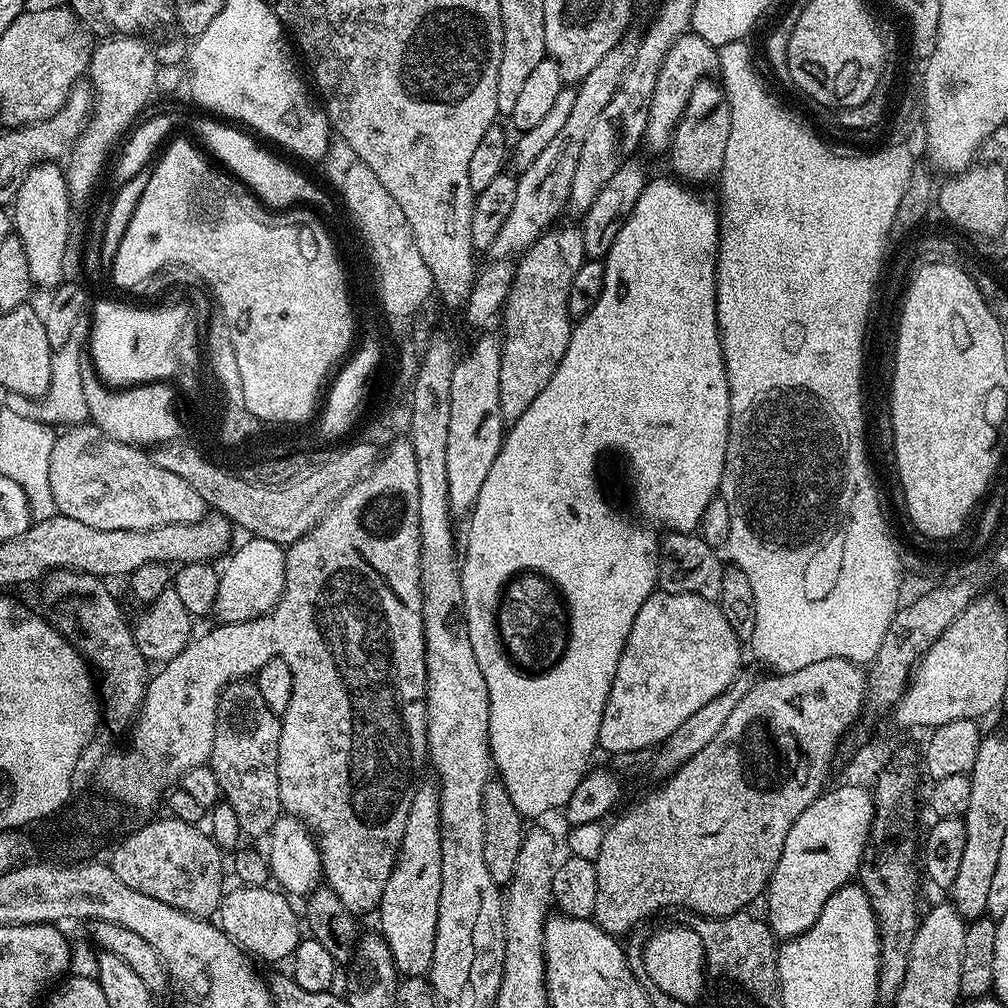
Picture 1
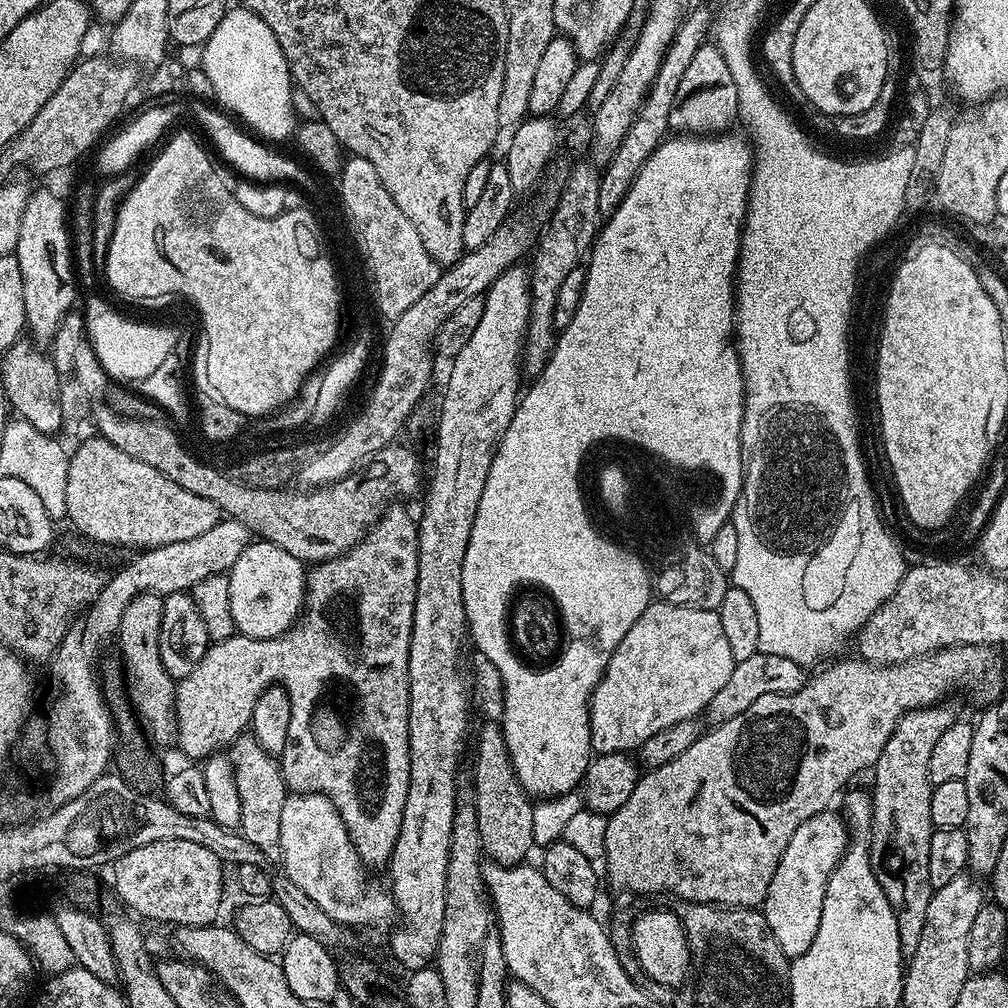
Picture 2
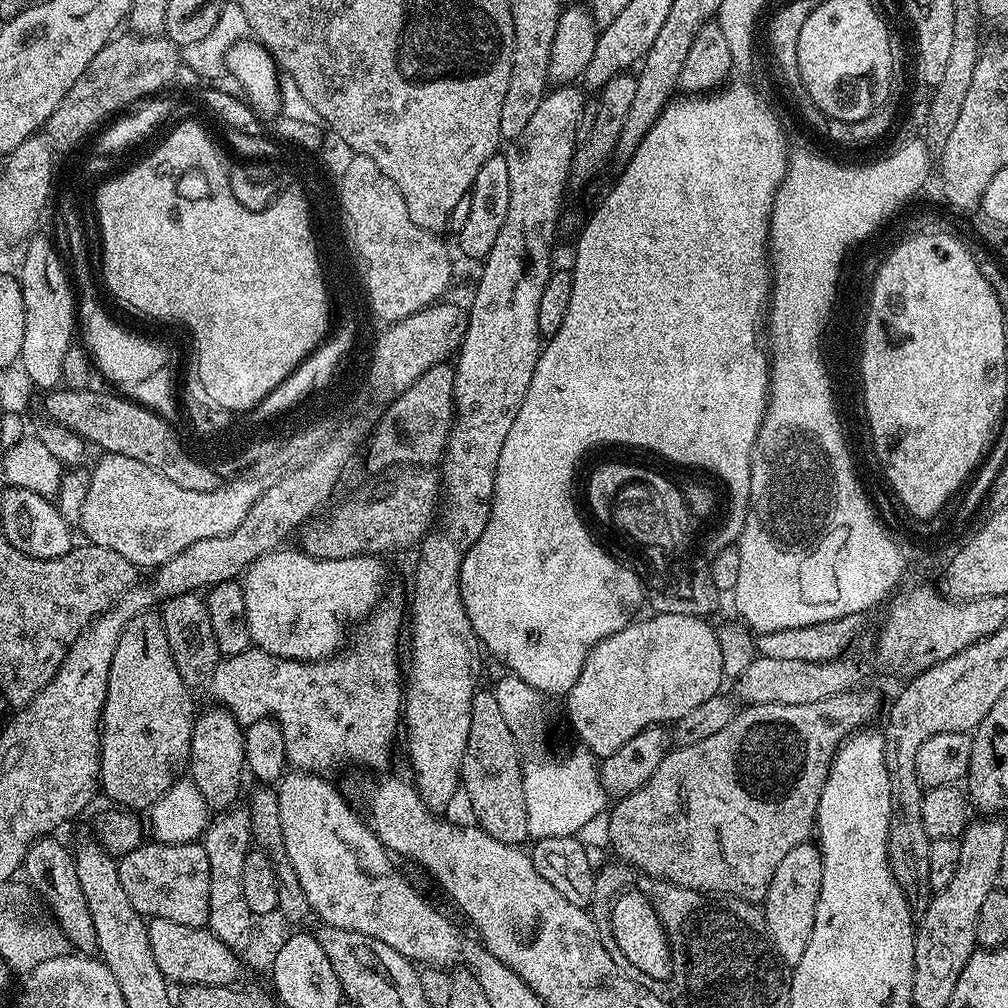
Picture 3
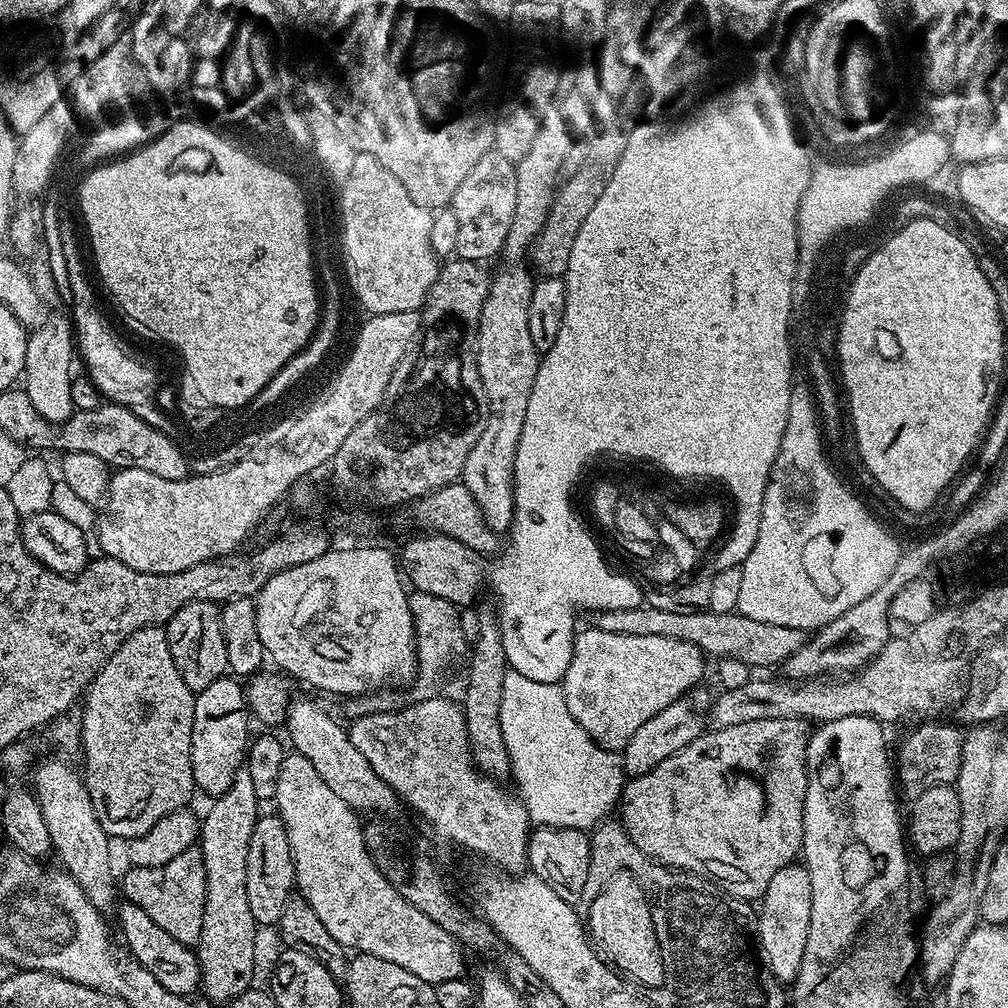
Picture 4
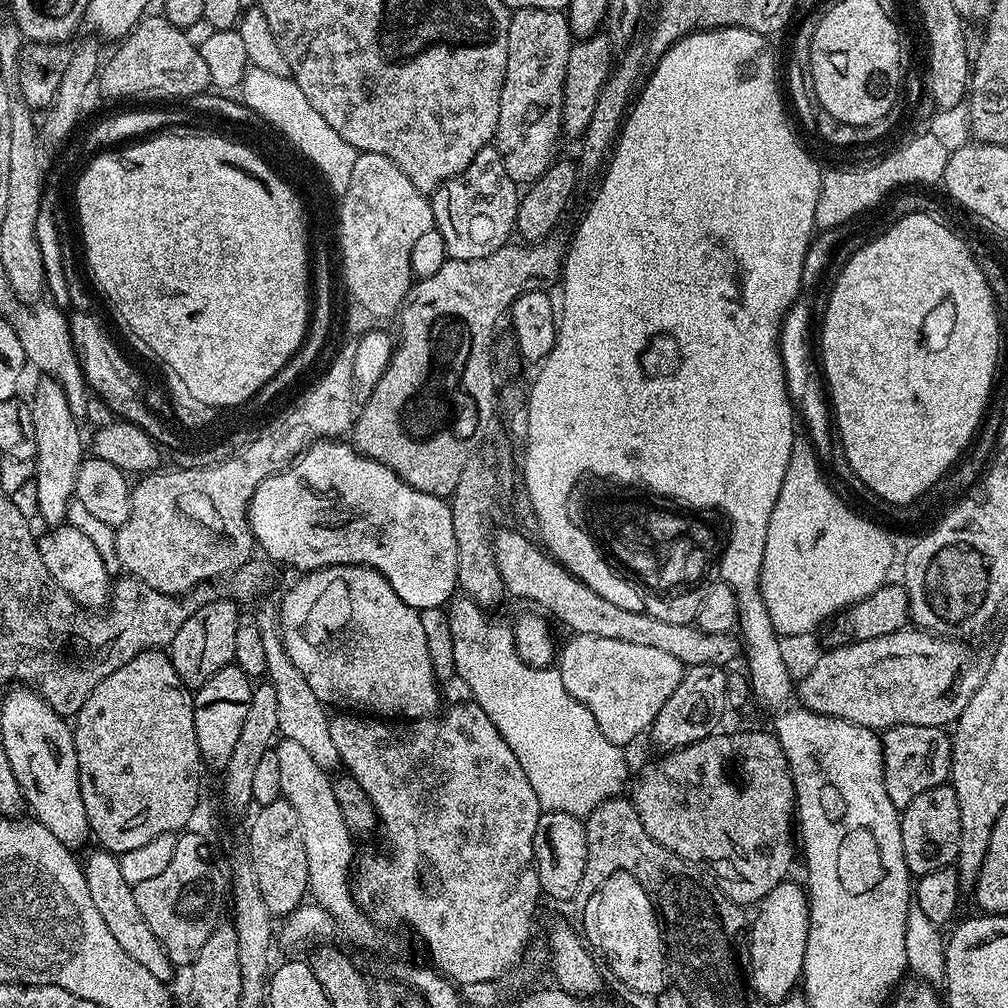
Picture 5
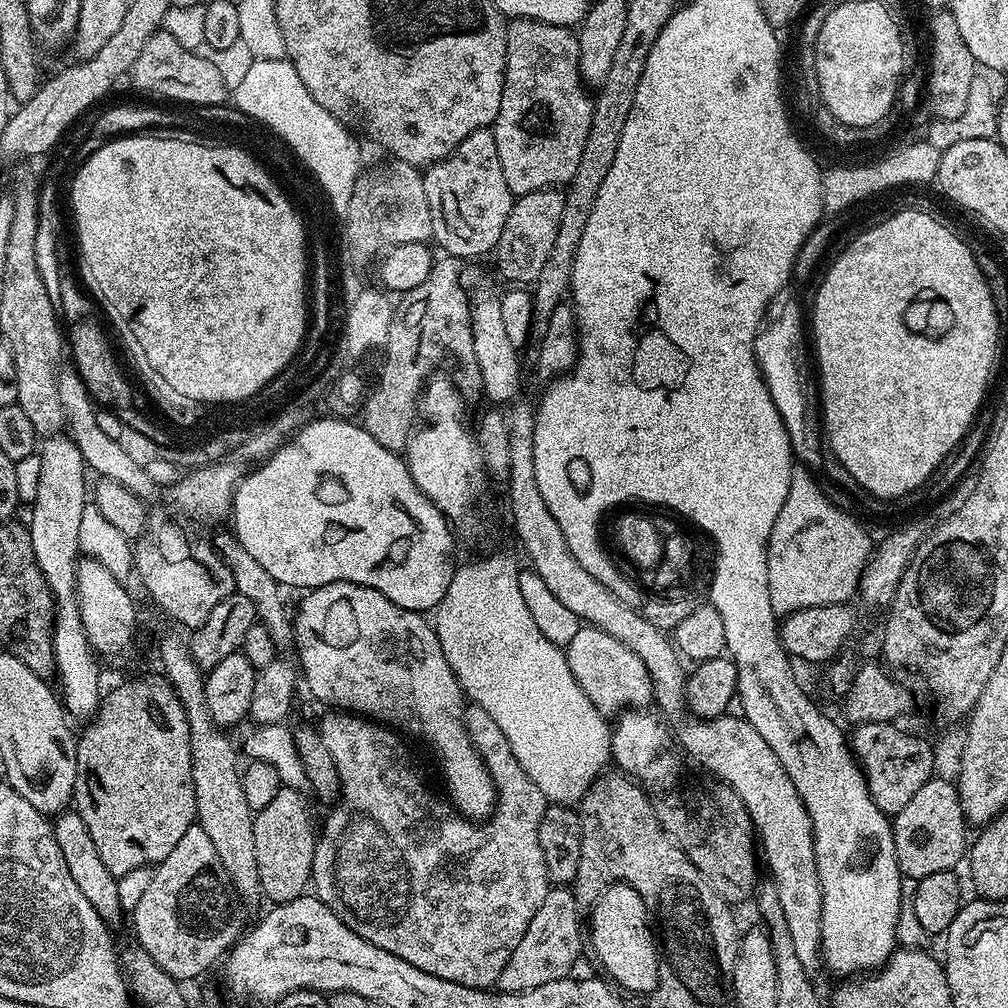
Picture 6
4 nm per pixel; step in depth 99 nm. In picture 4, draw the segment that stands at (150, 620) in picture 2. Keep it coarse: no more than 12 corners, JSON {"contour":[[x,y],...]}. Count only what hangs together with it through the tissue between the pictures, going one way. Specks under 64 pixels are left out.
{"contour":[[155,624],[78,716],[82,775],[127,842],[197,791],[195,701]]}

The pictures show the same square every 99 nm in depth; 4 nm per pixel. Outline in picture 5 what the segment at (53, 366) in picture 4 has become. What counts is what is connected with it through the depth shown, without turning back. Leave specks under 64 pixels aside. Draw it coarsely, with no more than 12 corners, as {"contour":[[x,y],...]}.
{"contour":[[58,381],[30,399],[36,508],[67,521],[80,461],[78,417]]}

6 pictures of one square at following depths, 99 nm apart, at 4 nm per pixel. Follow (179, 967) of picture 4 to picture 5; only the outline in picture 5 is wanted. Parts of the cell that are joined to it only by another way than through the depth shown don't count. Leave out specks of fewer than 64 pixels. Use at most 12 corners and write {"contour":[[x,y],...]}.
{"contour":[[107,848],[83,857],[86,890],[118,946],[154,978],[174,965]]}

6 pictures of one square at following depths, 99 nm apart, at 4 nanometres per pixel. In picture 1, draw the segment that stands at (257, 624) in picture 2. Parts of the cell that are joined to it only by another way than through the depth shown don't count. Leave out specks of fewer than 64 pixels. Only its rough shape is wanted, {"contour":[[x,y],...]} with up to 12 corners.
{"contour":[[248,538],[219,569],[214,616],[265,616],[284,593],[285,549]]}

